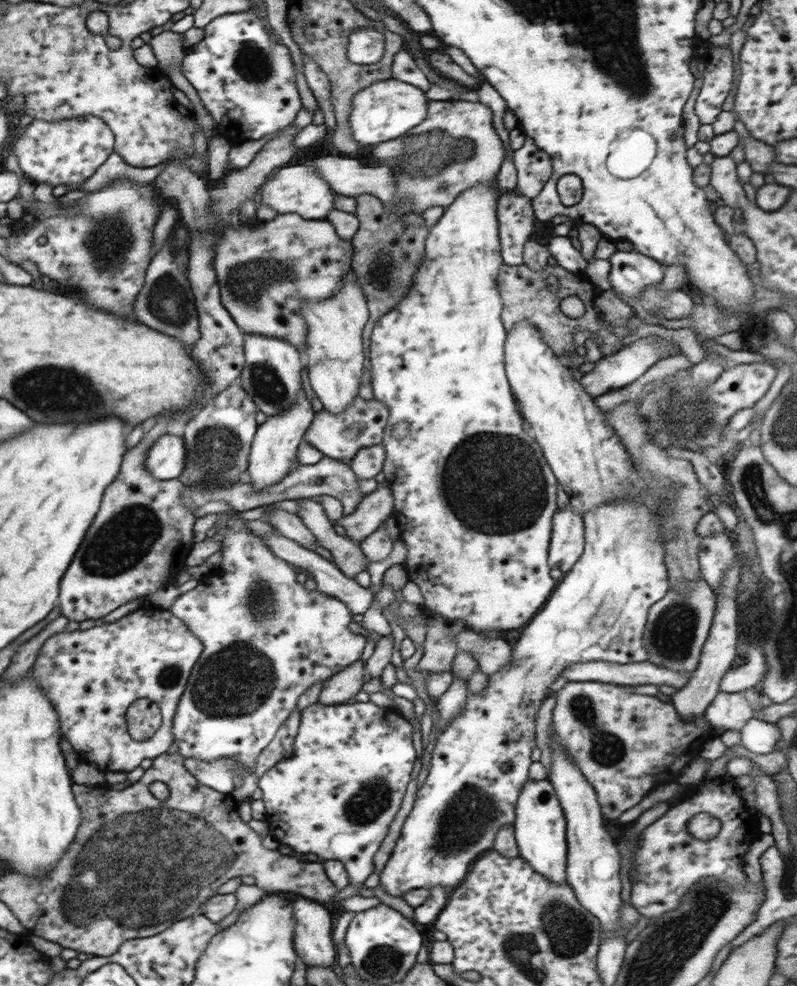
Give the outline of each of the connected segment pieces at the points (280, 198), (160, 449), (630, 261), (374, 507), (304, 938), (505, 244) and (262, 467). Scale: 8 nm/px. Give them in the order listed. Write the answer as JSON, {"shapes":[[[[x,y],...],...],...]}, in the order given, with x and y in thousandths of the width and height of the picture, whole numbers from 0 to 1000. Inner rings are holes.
{"shapes":[[[[361,166],[359,169],[354,169],[336,185],[331,185],[326,192],[329,192],[329,203],[325,207],[332,206],[351,217],[374,216],[386,223],[409,223],[412,215],[422,211],[419,203],[425,198],[402,177],[402,173],[394,167],[386,166]]],[[[208,439],[183,459],[183,475],[198,487],[226,485],[233,475],[236,456],[230,443]]],[[[772,255],[764,263],[767,276],[764,286],[775,303],[789,309],[803,306],[804,299],[813,290],[829,287],[836,270],[799,255]]],[[[478,484],[472,497],[459,502],[442,521],[433,522],[423,530],[433,535],[434,545],[453,551],[492,522],[493,515],[494,505],[489,493]]],[[[365,908],[366,924],[371,932],[369,963],[385,980],[417,982],[422,976],[422,957],[417,952],[420,928],[405,917]]],[[[642,193],[625,201],[629,260],[636,270],[656,268],[657,248],[673,233],[668,202]]],[[[376,394],[376,400],[364,416],[346,420],[346,422],[336,422],[327,434],[324,434],[317,448],[317,458],[314,458],[314,473],[310,474],[307,480],[307,485],[314,489],[315,495],[321,495],[321,499],[349,491],[349,488],[363,480],[366,469],[373,465],[375,450],[380,446],[394,420],[390,409],[384,405],[381,394]]]]}

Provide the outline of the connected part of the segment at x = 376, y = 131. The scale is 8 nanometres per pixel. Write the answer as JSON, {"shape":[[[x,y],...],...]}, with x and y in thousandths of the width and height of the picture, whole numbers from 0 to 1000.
{"shape":[[[489,79],[464,85],[462,89],[452,91],[442,99],[442,114],[439,114],[439,131],[442,139],[452,145],[467,149],[487,144],[524,128],[537,118],[537,99],[524,87]]]}

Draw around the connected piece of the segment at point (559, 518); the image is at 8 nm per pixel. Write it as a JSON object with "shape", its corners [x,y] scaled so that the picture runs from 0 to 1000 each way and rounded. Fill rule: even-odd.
{"shape":[[[718,511],[698,515],[689,552],[688,572],[710,581],[730,564],[734,533],[731,525],[720,520]]]}

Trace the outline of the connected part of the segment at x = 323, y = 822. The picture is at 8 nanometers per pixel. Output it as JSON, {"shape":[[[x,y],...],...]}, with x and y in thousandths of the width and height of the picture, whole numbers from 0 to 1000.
{"shape":[[[464,711],[419,716],[396,712],[381,718],[368,764],[346,774],[324,793],[339,846],[353,858],[365,859],[370,867],[432,875],[439,897],[455,898],[469,882],[469,867],[489,842],[516,791],[523,771],[517,741],[516,732],[501,720],[477,717]]]}

